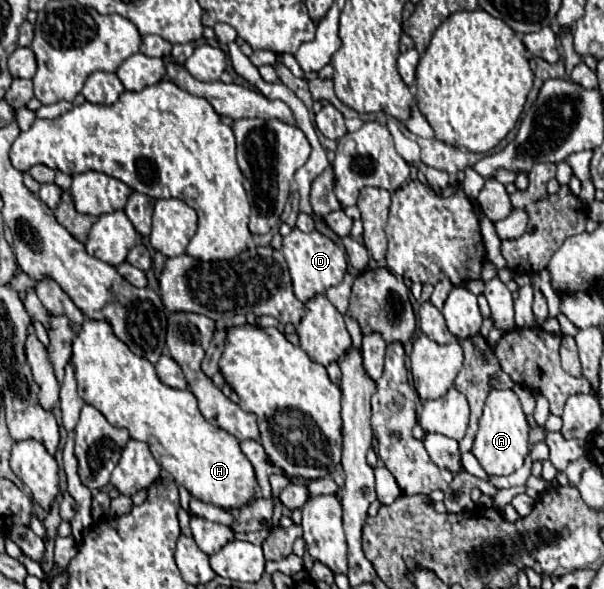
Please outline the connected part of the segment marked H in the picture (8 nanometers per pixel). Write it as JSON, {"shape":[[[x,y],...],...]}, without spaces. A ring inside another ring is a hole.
{"shape":[[[85,319],[83,329],[73,339],[73,363],[77,371],[79,395],[83,397],[83,401],[99,409],[113,427],[125,427],[133,439],[147,443],[157,463],[173,477],[175,483],[183,485],[193,497],[203,503],[219,505],[223,509],[241,509],[255,497],[255,471],[249,459],[243,455],[239,441],[231,433],[211,425],[201,415],[197,399],[191,391],[179,391],[163,385],[155,373],[155,367],[145,357],[135,355],[123,341],[119,341],[107,321]]]}

